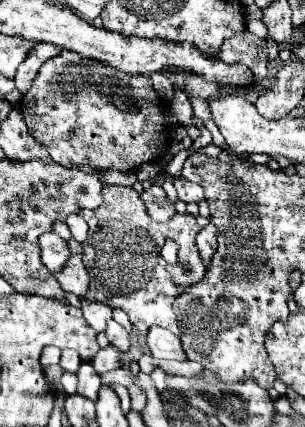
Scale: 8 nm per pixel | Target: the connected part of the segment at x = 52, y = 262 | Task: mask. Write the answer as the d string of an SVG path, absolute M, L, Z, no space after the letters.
M53 231L39 237L39 249L41 249L41 261L51 273L61 271L61 267L67 263L71 255L67 243Z

